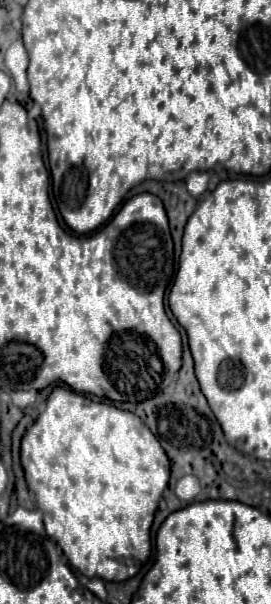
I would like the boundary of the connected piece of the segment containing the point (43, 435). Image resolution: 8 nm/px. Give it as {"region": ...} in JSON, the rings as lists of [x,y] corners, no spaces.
{"region":[[[55,388],[53,394],[47,400],[47,408],[41,412],[39,420],[23,436],[21,462],[23,462],[23,468],[25,468],[25,480],[29,484],[29,490],[35,494],[37,506],[43,512],[45,530],[61,546],[63,554],[67,556],[69,564],[75,570],[79,570],[87,578],[101,578],[101,580],[107,580],[107,582],[125,582],[141,570],[143,562],[147,562],[149,556],[151,556],[151,526],[153,526],[155,512],[159,508],[159,500],[161,500],[165,488],[169,486],[171,460],[163,452],[155,434],[139,420],[139,416],[135,416],[131,412],[123,412],[123,410],[111,406],[111,404],[105,404],[105,402],[93,402],[91,398],[87,398],[83,394],[77,394],[77,392],[71,392],[67,388]]]}

